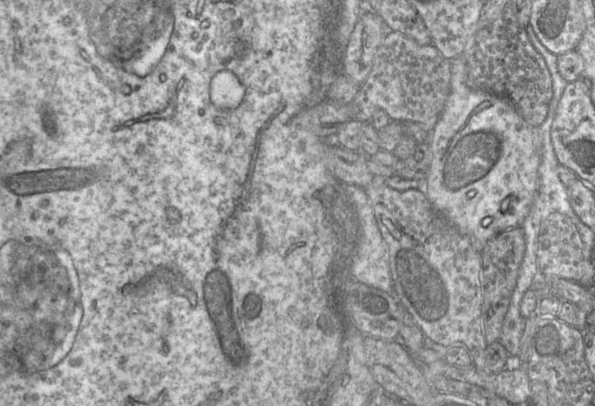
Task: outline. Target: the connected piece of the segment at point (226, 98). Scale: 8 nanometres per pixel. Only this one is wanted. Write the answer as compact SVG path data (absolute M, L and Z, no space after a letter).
M230 71L216 73L211 81L212 106L220 110L236 108L244 97L244 87Z

